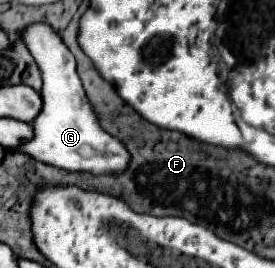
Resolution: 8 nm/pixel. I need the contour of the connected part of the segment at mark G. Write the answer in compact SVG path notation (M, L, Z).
M42 22L26 26L22 30L22 40L42 72L44 88L40 94L44 108L32 122L34 138L28 144L16 148L16 152L30 154L44 164L64 168L68 172L90 172L94 176L120 176L122 172L126 172L130 164L130 152L116 136L108 134L100 126L98 116L92 110L92 104L82 88L82 80L76 72L76 60L64 44L62 36L54 32L50 24Z

